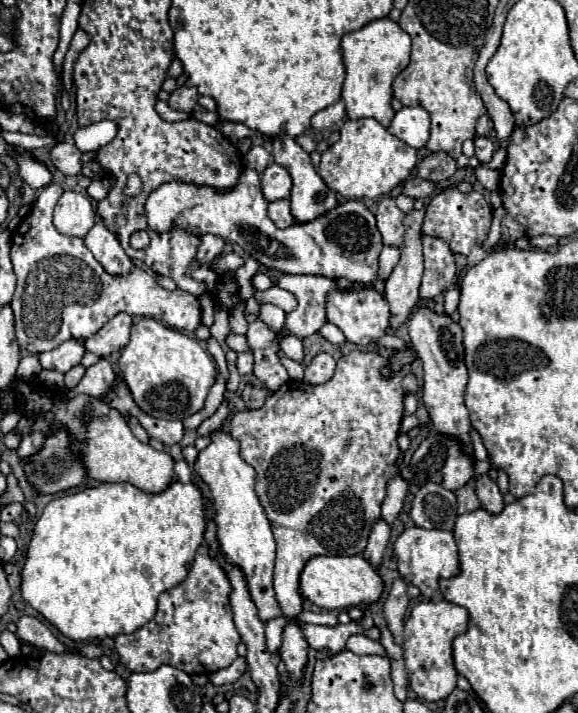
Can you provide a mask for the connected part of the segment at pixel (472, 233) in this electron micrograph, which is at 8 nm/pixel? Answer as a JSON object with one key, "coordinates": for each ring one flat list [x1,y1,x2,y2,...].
{"coordinates":[[449,186,443,192,439,192,437,196,433,196,429,206,425,208,425,220,423,220,421,232,427,236,447,240,449,246,453,248,453,252,467,256,474,247,482,246,487,240,491,220,493,220,491,204,489,204,489,200,483,198,481,192,471,190,465,194,465,192,459,192,455,186]]}

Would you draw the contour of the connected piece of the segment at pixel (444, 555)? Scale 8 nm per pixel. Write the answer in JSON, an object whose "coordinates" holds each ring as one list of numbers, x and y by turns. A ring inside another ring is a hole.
{"coordinates":[[407,528,395,542,395,556,399,560,399,572,409,582,415,584,425,598,431,598,439,590,439,580,453,578,459,574,459,554,453,540,453,532,445,530,423,530]]}

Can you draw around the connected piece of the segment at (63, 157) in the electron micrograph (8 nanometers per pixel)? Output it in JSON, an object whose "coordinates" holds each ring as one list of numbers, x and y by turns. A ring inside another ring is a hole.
{"coordinates":[[59,142,55,144,55,148,49,152,51,162,55,164,55,168,63,174,81,174,81,152,77,150,75,144,67,144,67,142]]}

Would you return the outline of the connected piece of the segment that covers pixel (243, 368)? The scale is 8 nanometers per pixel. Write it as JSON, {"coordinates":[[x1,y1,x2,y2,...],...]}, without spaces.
{"coordinates":[[241,352,237,358,237,368,241,374,251,374,253,372,253,354,251,352]]}

